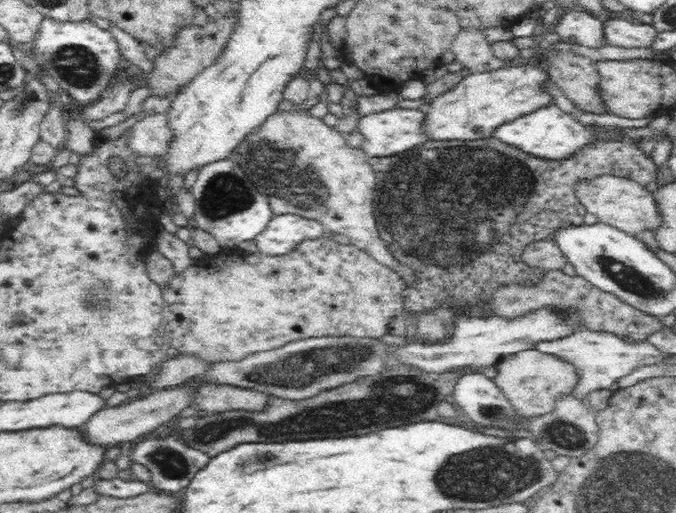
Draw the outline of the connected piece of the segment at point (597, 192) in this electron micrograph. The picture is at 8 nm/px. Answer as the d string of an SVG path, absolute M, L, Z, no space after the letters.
M602 174L590 180L576 180L571 186L576 201L590 214L595 214L600 222L615 226L624 232L636 235L643 230L654 230L659 225L659 214L651 191L630 178Z

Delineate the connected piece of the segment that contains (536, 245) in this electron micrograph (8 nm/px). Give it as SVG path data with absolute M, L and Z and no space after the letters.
M540 239L533 243L526 244L522 248L522 254L517 258L530 268L540 268L540 270L561 270L567 260L561 254L551 239Z

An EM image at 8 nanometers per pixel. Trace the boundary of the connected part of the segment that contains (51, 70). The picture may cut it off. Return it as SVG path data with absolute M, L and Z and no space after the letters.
M44 17L34 40L21 44L24 54L36 62L38 68L58 82L61 91L74 98L79 105L88 105L100 98L113 84L114 72L123 58L119 45L109 30L94 24L92 18L81 22L58 22Z

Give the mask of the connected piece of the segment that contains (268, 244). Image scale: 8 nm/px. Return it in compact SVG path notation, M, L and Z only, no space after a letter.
M295 214L272 215L268 224L255 237L256 248L260 254L265 256L279 257L291 251L300 241L310 238L315 239L322 237L325 228L316 220L306 220Z

